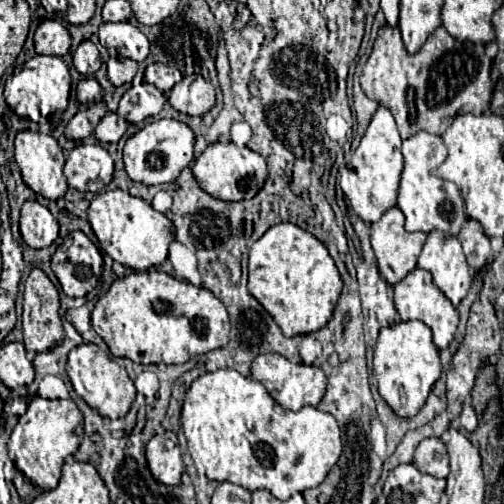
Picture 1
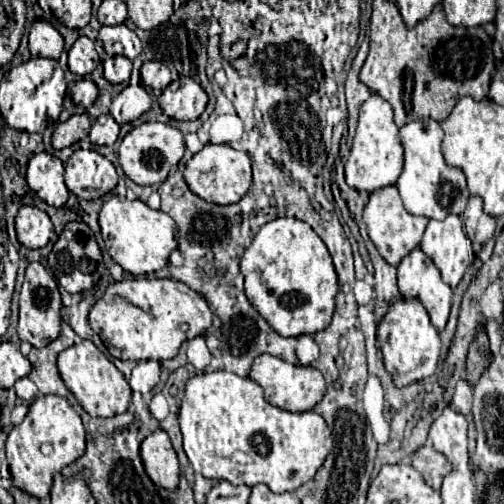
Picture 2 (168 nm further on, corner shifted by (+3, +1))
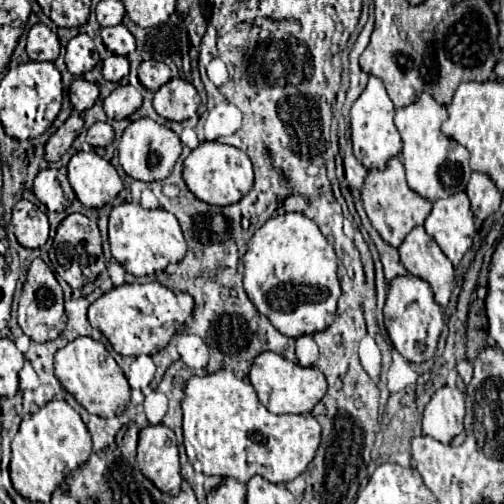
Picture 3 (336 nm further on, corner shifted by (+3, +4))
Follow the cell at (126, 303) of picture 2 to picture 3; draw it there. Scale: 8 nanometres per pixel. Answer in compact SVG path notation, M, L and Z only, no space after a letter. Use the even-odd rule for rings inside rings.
M160 282L148 284L122 284L112 288L94 300L88 308L88 320L94 328L98 328L112 348L122 356L140 356L140 354L156 354L170 338L182 328L186 318L192 314L194 300L188 294L172 292Z

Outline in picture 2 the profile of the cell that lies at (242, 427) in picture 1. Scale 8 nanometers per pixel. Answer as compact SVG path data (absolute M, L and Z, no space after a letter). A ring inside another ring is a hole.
M230 371L198 373L186 381L186 393L180 405L180 429L183 449L194 471L198 465L204 477L216 481L224 479L232 485L254 487L258 483L264 483L274 493L296 491L300 485L310 481L334 447L332 431L318 413L290 413L278 409L264 399L264 391L256 381L252 381L250 377L238 377Z

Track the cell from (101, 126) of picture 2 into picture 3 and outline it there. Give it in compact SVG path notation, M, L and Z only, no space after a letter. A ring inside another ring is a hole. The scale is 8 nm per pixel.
M96 122L86 132L86 142L94 148L104 148L104 146L112 144L112 140L114 140L114 130L108 122Z

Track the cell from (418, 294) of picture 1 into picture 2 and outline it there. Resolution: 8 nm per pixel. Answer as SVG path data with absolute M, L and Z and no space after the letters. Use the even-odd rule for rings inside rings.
M414 249L398 265L398 289L402 297L416 297L426 307L430 321L438 331L446 327L453 292L420 249Z

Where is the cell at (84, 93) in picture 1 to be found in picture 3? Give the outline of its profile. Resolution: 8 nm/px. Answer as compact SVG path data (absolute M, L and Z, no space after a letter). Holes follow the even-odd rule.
M74 78L68 94L70 94L70 102L74 110L84 112L86 108L92 108L94 102L98 100L98 86L84 78Z

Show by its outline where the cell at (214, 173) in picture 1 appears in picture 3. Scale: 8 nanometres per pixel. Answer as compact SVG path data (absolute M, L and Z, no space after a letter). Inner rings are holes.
M202 142L184 160L184 182L188 190L206 204L214 204L214 206L236 204L244 194L248 194L248 190L254 184L252 162L246 152L234 146L220 142Z

